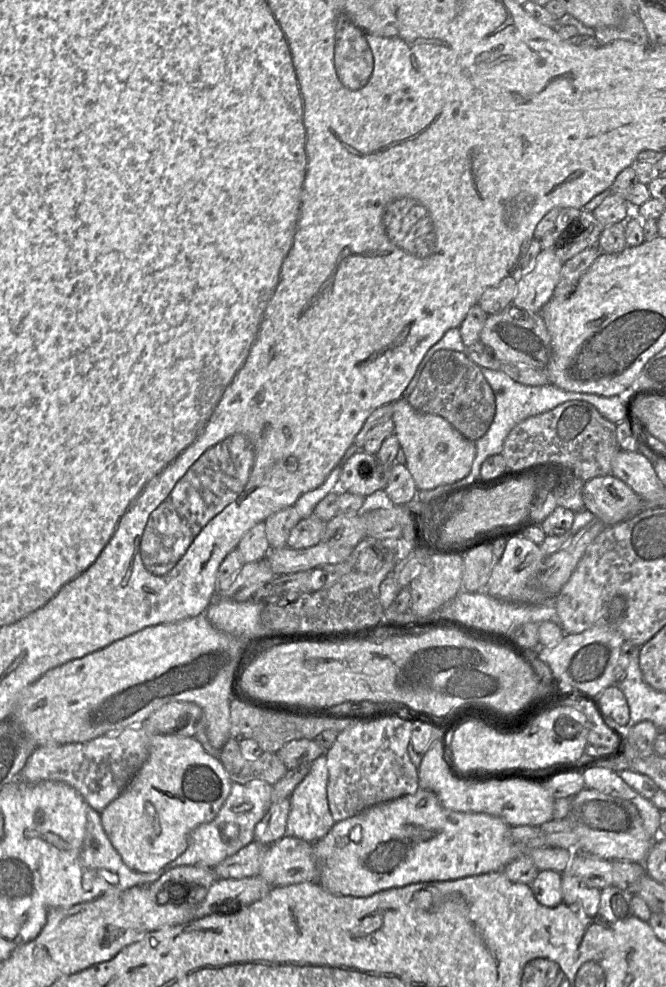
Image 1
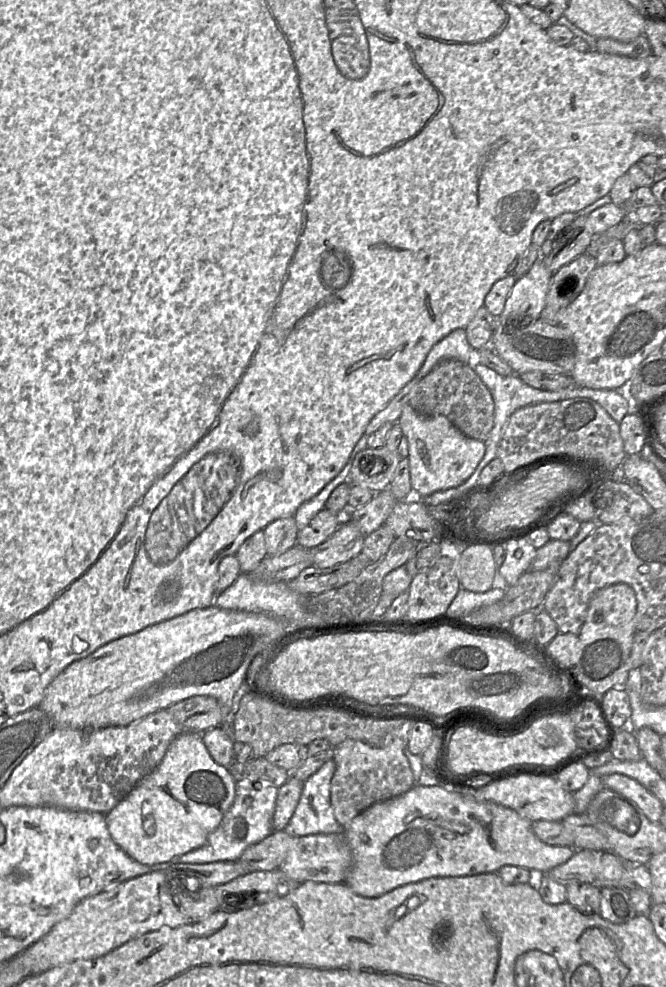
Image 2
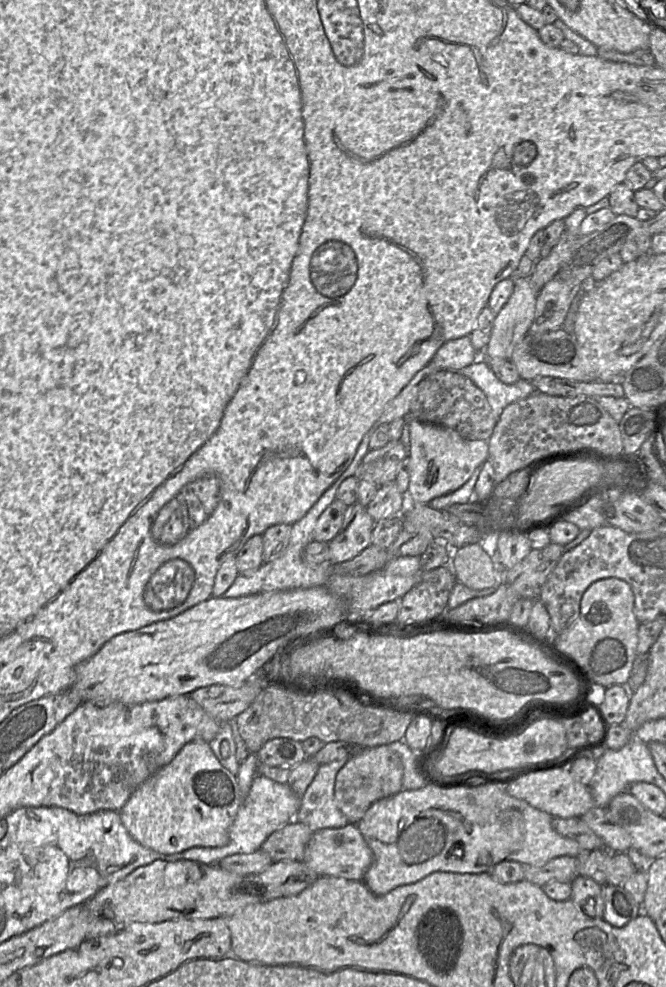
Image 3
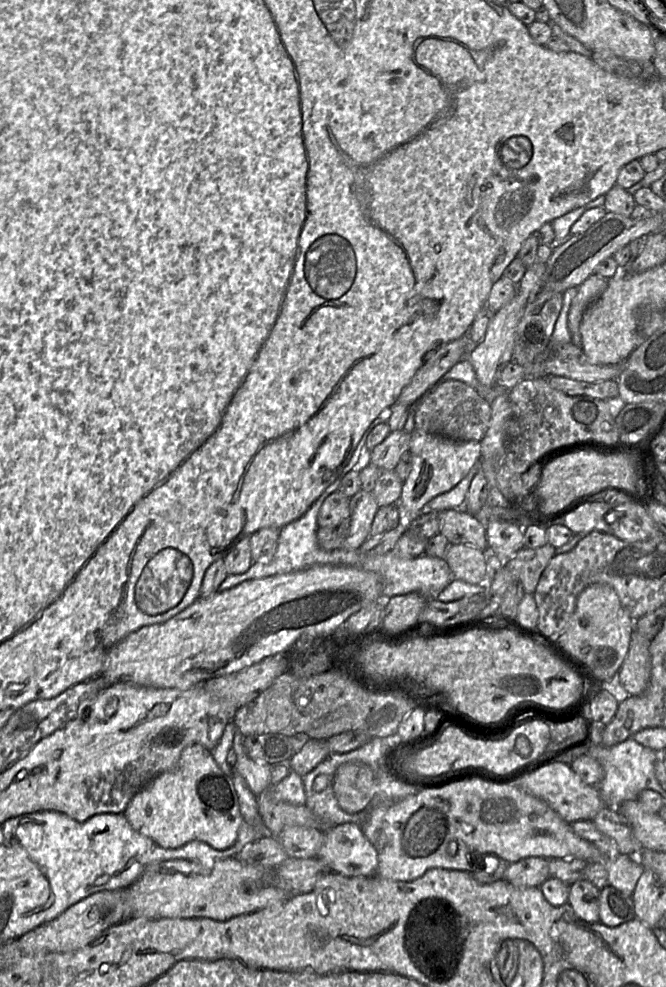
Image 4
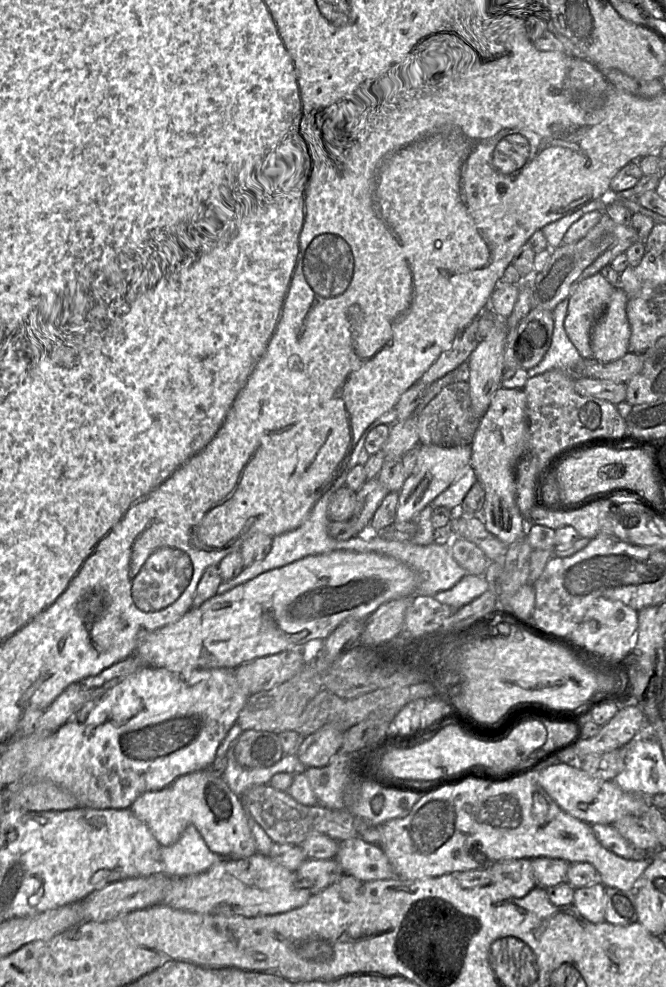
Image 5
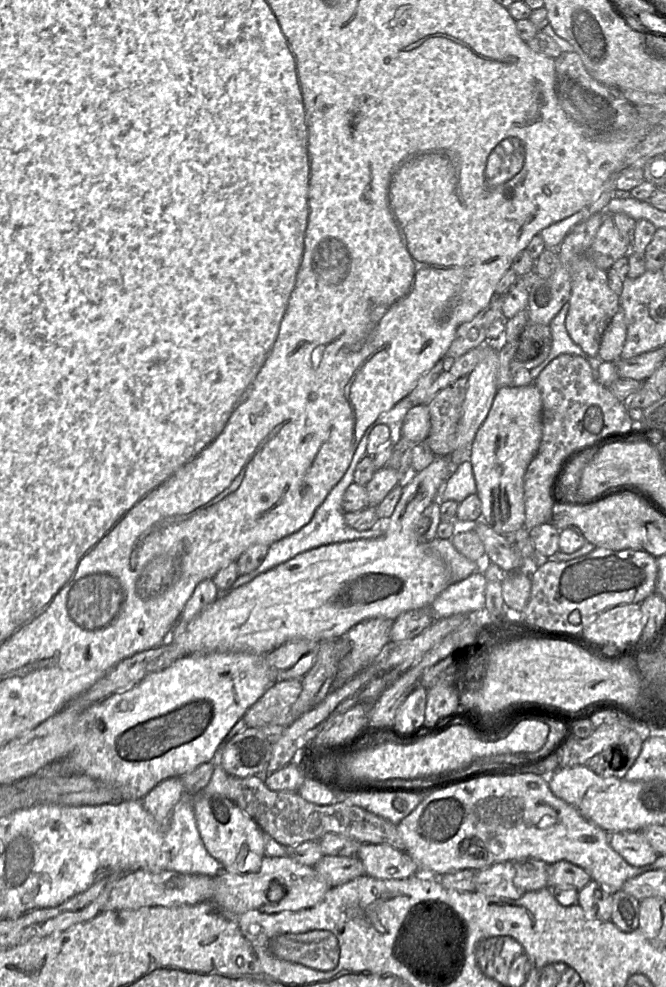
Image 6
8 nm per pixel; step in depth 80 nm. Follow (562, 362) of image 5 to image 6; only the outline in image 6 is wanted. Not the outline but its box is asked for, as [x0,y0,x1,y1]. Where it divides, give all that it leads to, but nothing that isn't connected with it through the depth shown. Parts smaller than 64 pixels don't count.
[530,302,602,381]

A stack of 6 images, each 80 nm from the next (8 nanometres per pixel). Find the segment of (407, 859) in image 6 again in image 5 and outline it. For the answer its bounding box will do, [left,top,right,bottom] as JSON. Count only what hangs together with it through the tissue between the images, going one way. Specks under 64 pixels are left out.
[335,839,396,881]

